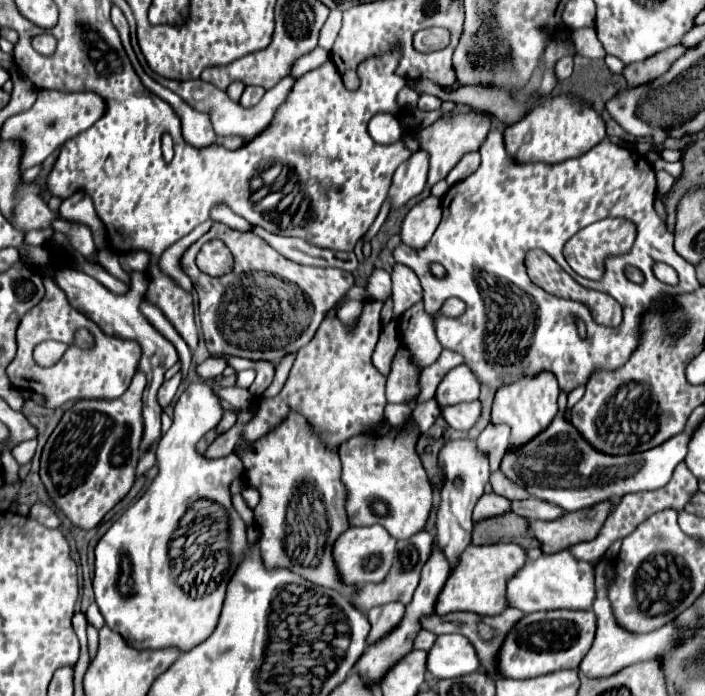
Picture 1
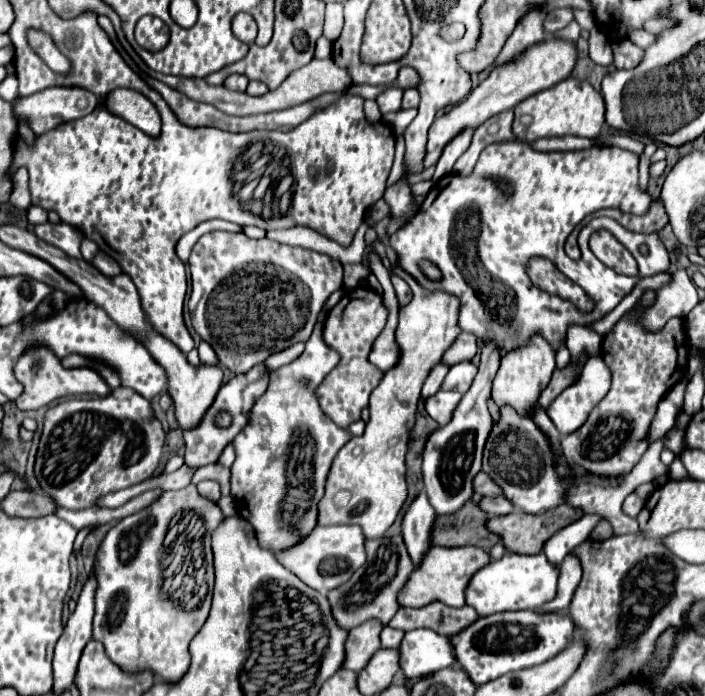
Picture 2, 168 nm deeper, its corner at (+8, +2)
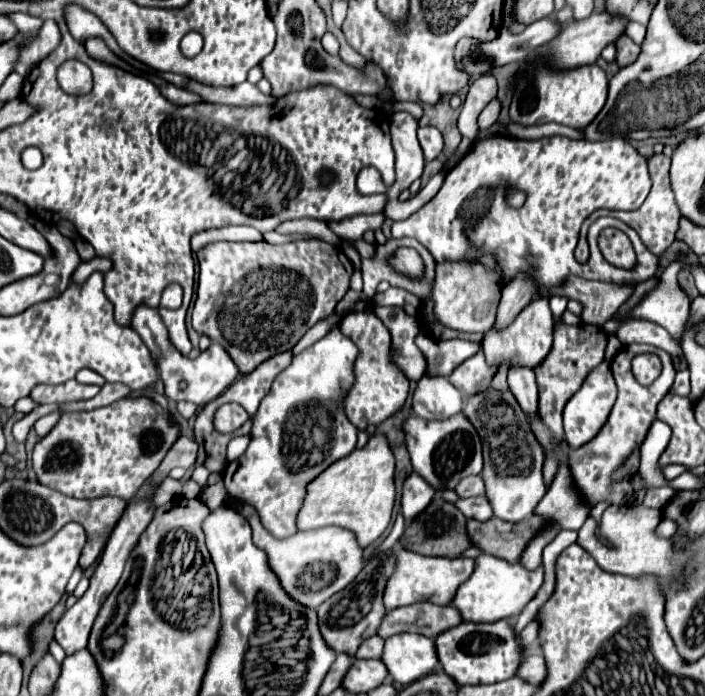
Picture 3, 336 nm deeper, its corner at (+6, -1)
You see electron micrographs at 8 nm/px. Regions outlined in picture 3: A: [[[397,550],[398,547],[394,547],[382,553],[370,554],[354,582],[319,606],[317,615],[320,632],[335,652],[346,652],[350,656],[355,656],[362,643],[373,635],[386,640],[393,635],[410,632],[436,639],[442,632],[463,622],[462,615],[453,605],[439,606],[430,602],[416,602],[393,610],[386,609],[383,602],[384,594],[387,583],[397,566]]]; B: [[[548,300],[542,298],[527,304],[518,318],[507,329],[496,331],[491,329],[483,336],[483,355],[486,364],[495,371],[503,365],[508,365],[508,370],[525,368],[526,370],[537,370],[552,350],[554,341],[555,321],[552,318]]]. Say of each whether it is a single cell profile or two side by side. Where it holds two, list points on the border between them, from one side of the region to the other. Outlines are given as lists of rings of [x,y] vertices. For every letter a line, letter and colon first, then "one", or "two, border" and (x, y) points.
A: two, border (389, 610), (381, 622), (378, 634)
B: one

